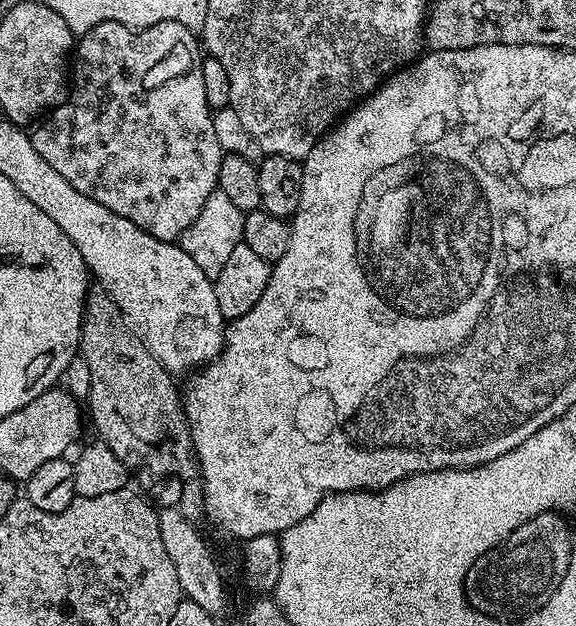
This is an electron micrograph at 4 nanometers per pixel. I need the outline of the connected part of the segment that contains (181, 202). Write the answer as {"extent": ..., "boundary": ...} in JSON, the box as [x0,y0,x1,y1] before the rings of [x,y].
{"extent":[30,21,225,241],"boundary":[[[101,21],[101,25],[93,25],[89,33],[78,36],[77,46],[73,51],[75,88],[72,89],[71,96],[67,100],[64,98],[47,115],[52,114],[36,131],[30,132],[37,153],[41,153],[41,157],[45,157],[45,161],[49,161],[49,165],[53,165],[53,169],[57,169],[57,173],[61,173],[61,177],[65,177],[65,181],[73,185],[73,189],[81,189],[85,197],[93,197],[93,201],[101,201],[105,209],[113,209],[113,213],[121,213],[121,217],[129,217],[133,225],[145,229],[153,237],[168,241],[178,240],[179,236],[185,233],[185,229],[189,229],[189,225],[197,221],[197,216],[200,215],[205,201],[209,201],[209,197],[218,188],[219,170],[225,154],[214,132],[213,109],[205,101],[205,80],[201,77],[201,65],[204,58],[205,55],[201,50],[201,43],[196,32],[185,29],[185,25],[177,21],[161,21],[157,25],[138,29],[126,27],[117,21]]]}

